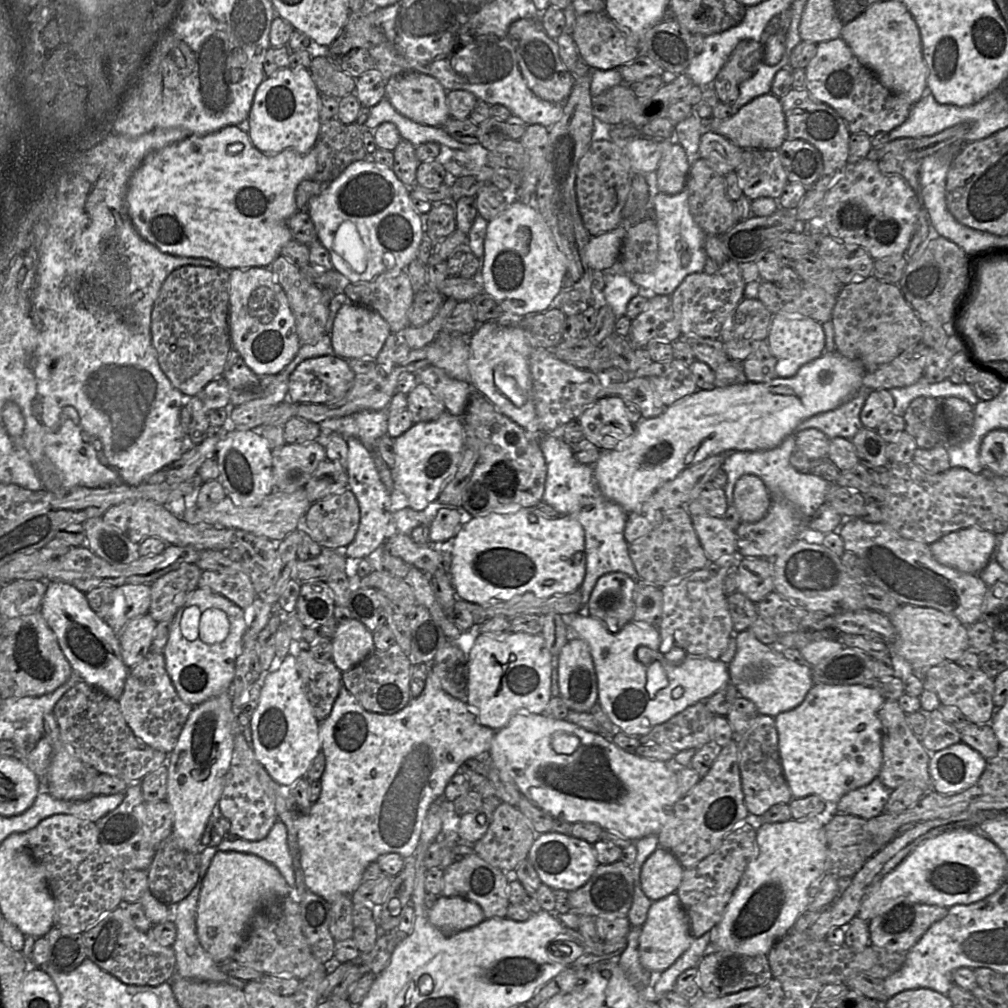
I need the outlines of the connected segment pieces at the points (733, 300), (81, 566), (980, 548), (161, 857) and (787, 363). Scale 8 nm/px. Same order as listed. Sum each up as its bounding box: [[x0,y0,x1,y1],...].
[[670,260,745,338],[43,545,201,593],[930,528,998,574],[147,834,200,906],[767,313,825,378]]

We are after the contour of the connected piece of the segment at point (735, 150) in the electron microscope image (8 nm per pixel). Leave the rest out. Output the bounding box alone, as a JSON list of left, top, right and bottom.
[699,131,744,176]

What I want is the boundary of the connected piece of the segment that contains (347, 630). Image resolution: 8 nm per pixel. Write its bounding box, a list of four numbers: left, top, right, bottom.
[331,619,375,672]

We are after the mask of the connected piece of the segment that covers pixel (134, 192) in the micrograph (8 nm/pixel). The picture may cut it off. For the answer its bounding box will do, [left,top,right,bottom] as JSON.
[126,126,317,270]

